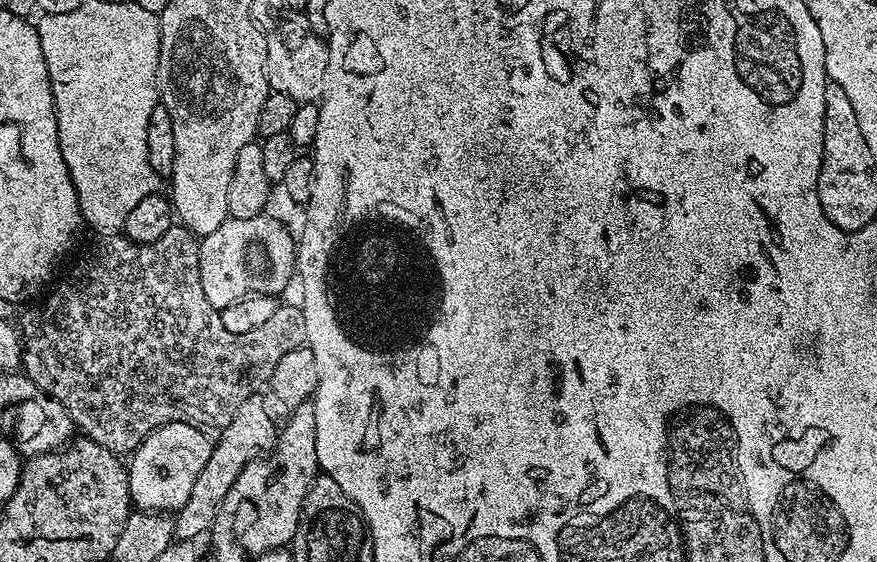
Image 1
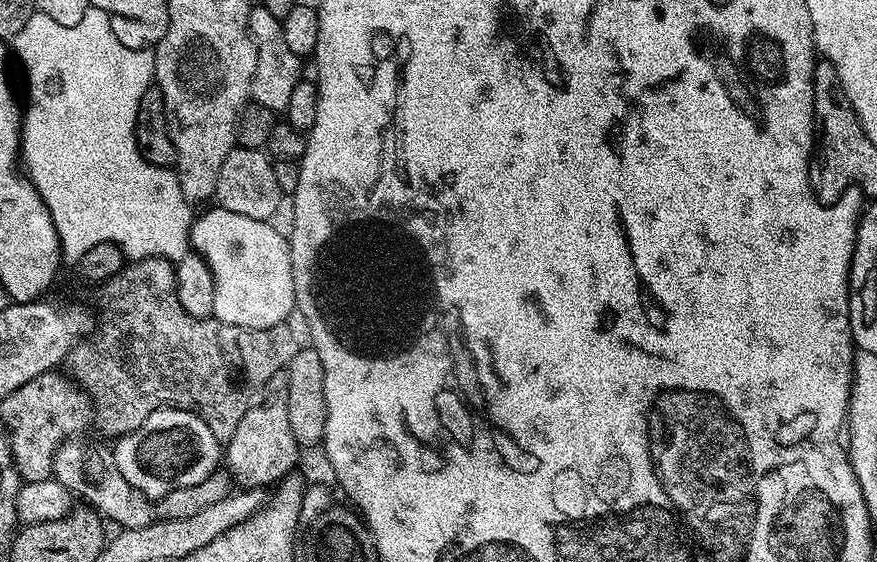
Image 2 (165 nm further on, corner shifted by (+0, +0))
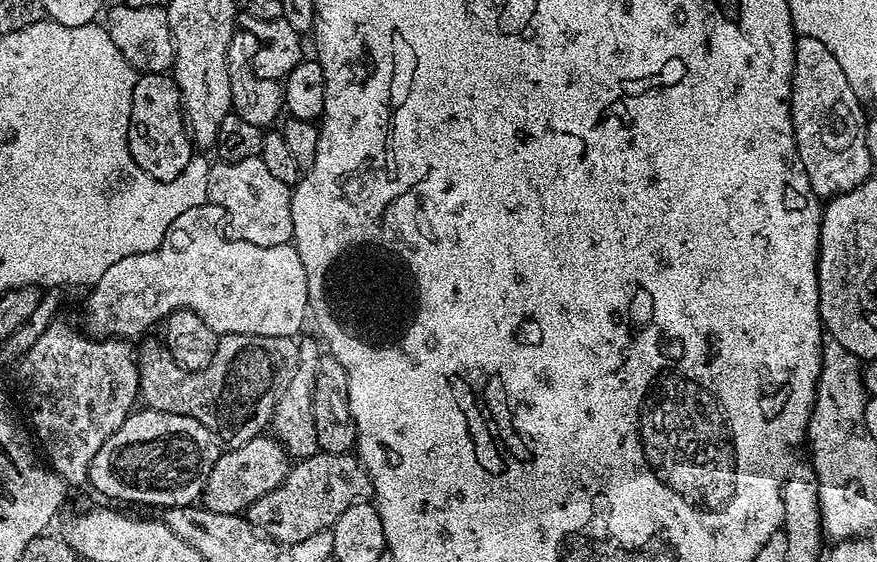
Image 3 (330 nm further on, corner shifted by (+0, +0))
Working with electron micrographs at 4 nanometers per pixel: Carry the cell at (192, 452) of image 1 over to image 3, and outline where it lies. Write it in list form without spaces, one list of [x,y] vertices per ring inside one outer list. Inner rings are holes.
[[[151,410],[133,411],[132,415],[126,418],[126,422],[122,422],[122,426],[118,426],[118,430],[114,430],[114,434],[110,434],[110,438],[106,438],[106,442],[102,446],[102,450],[98,450],[98,454],[94,454],[94,462],[90,462],[90,474],[88,475],[88,484],[96,492],[101,492],[105,496],[105,501],[116,502],[112,500],[125,500],[128,504],[153,504],[157,510],[166,508],[187,508],[195,505],[201,499],[204,483],[210,474],[210,470],[216,464],[218,455],[218,441],[208,433],[206,426],[202,426],[202,422],[198,422],[189,416],[182,414],[174,414],[173,412],[154,412]]]

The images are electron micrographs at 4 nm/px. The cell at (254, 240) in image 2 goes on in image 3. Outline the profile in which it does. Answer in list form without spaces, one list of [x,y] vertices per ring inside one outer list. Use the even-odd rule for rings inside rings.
[[[211,202],[186,210],[186,214],[178,214],[178,218],[170,222],[170,230],[166,230],[159,248],[146,254],[130,254],[130,258],[114,262],[114,266],[110,266],[110,270],[106,270],[106,274],[91,285],[89,292],[92,293],[84,308],[83,327],[87,335],[93,338],[133,338],[156,323],[159,325],[172,312],[188,308],[217,334],[295,337],[304,319],[307,321],[310,316],[306,270],[302,270],[298,250],[291,243],[254,246],[254,242],[233,240],[225,235],[222,228],[220,233],[216,225],[219,220],[221,223],[221,213]]]

